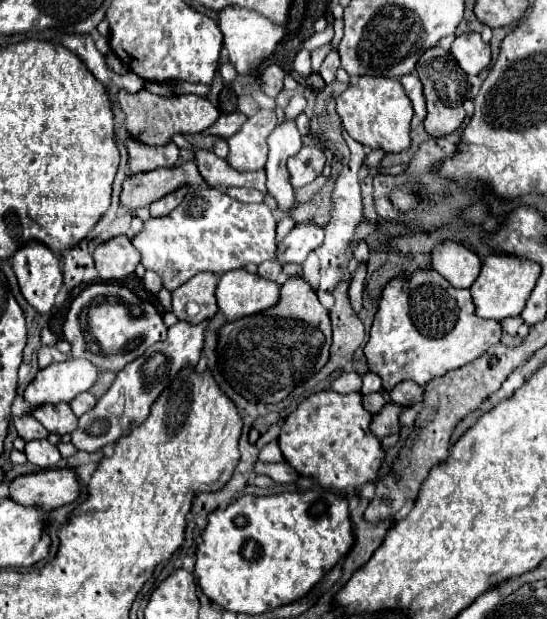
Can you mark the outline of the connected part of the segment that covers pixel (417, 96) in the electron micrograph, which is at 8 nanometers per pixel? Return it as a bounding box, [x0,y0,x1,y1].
[401,73,425,117]

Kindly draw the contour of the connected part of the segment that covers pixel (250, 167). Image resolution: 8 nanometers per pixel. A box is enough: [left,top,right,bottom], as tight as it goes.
[227,111,277,171]

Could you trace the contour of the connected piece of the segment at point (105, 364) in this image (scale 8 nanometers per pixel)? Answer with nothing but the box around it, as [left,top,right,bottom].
[63,283,167,371]

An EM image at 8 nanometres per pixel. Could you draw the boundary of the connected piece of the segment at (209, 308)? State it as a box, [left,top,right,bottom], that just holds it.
[171,273,217,323]

